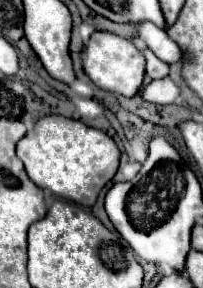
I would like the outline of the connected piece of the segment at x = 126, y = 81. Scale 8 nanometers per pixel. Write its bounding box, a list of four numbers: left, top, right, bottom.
[80,32,144,96]

